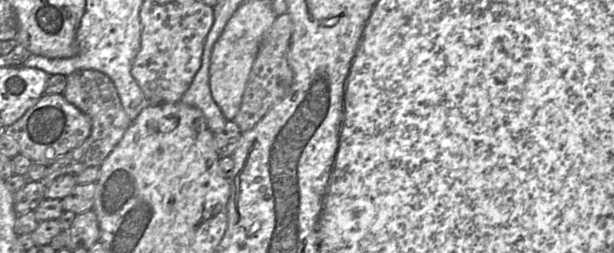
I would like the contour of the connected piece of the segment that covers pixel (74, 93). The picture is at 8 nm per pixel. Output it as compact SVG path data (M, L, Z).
M80 69L69 74L63 96L69 103L89 117L91 133L80 146L70 150L54 163L47 166L45 175L40 180L46 187L62 175L77 175L88 167L100 167L102 162L122 139L132 122L122 106L113 81L109 76L100 71Z

